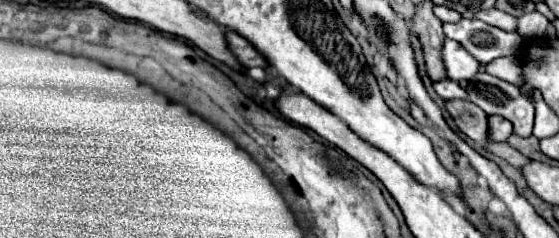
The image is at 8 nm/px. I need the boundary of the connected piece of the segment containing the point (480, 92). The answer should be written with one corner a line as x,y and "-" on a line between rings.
479,72
467,86
469,100
483,108
489,116
499,114
513,122
513,132
519,136
531,136
533,130
533,102
519,90
519,86
495,78
487,72

